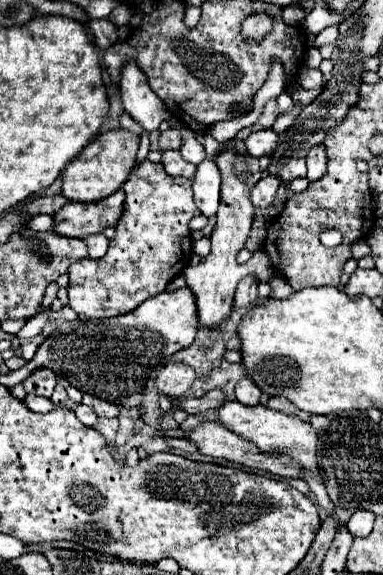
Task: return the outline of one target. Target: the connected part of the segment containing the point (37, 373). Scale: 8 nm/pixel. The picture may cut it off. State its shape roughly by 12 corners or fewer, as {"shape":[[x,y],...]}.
{"shape":[[39,367],[23,381],[27,393],[51,397],[57,375]]}

